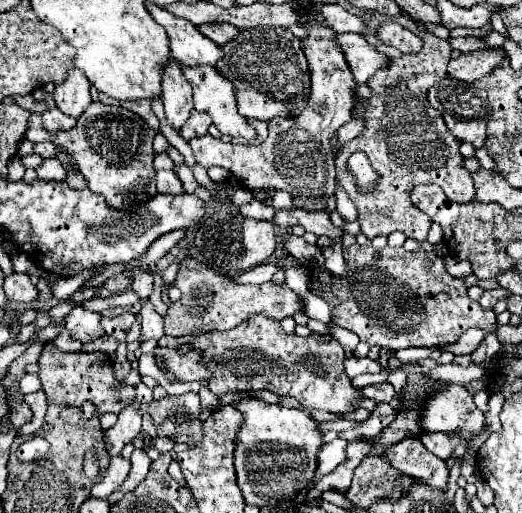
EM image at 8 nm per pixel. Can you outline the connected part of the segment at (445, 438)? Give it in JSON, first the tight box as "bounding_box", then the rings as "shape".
{"bounding_box":[421,433,461,459],"shape":[[[429,433],[421,437],[423,445],[427,447],[429,453],[433,453],[439,459],[449,459],[453,455],[453,449],[461,441],[461,433]]]}

